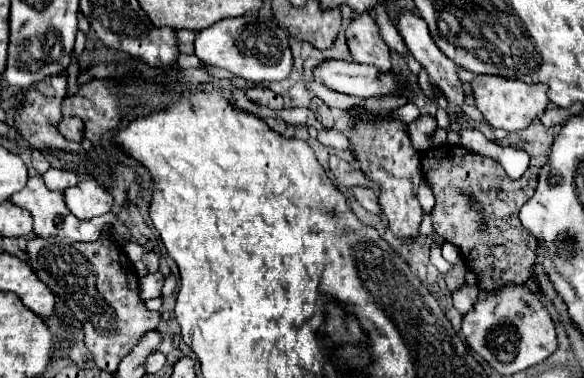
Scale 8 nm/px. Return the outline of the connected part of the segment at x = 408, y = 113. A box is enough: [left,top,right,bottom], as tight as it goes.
[386,102,420,124]

